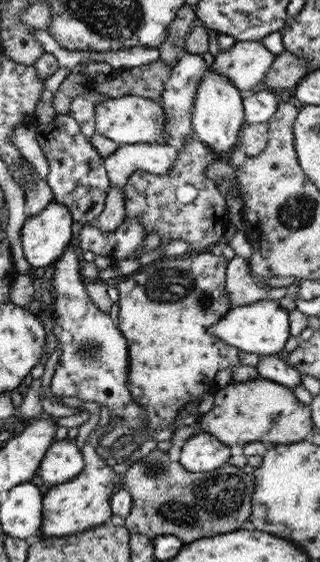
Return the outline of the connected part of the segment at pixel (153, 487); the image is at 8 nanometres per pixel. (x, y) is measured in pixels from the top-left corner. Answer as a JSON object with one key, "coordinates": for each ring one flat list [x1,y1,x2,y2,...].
{"coordinates":[[155,448,146,457,136,460,122,478,124,490,131,496,132,506,124,524,130,535,145,535,151,539,171,535,184,545,235,531,248,521,252,512,254,477,230,464,208,472,186,472,181,464,171,462,167,453]]}

